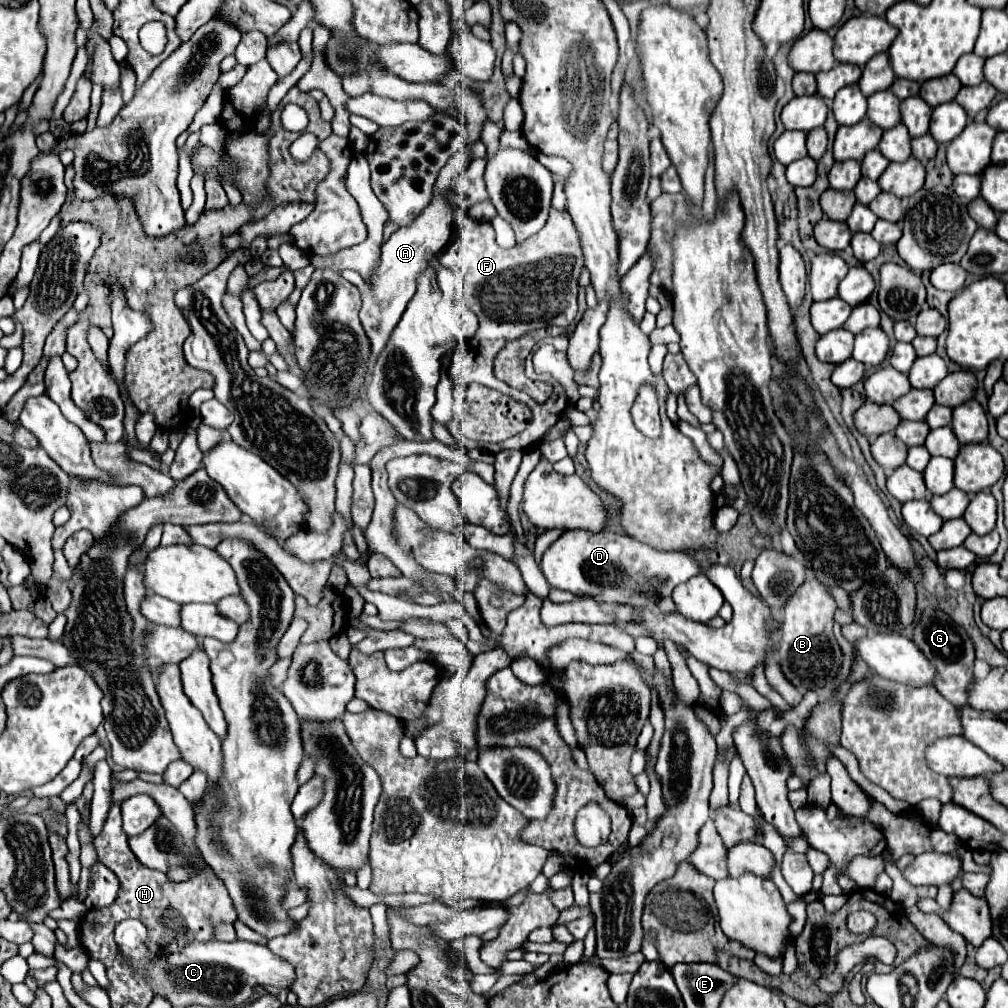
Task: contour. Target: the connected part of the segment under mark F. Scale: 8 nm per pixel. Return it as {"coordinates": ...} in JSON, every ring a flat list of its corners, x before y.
{"coordinates":[[551,208,549,222,541,232,527,238,523,244,517,244,509,250,503,250,495,244,495,232,491,222,479,222,469,218,467,214,457,214,455,230,445,246,445,250,437,256,439,264,449,268,451,272,459,274,469,290,469,308,479,318,479,330,468,341,471,346,462,349,454,349,449,364,449,377,453,382,453,396,455,396,455,414,453,420,447,424,447,430,457,438,459,436,459,422,461,414,467,410,465,402,465,390,471,382,485,384,497,392,509,394,515,400,525,402,535,420,527,426,525,432,521,432,517,438,509,438,499,444,485,444,483,450,489,454,495,454,499,450,507,448,529,448,539,444,539,440,545,436,545,432,559,420,561,412,567,408,569,400,565,394,565,388,557,382,553,382,553,398,539,404,529,394,519,392,505,382,499,382,493,376,493,360,499,354,499,350,507,344,507,340,521,338,537,328,545,326,559,326,569,328,575,314,577,314,577,292,579,292,579,274,583,270,583,252,581,252,581,238,577,234,577,228,573,226,573,220,567,210]]}

